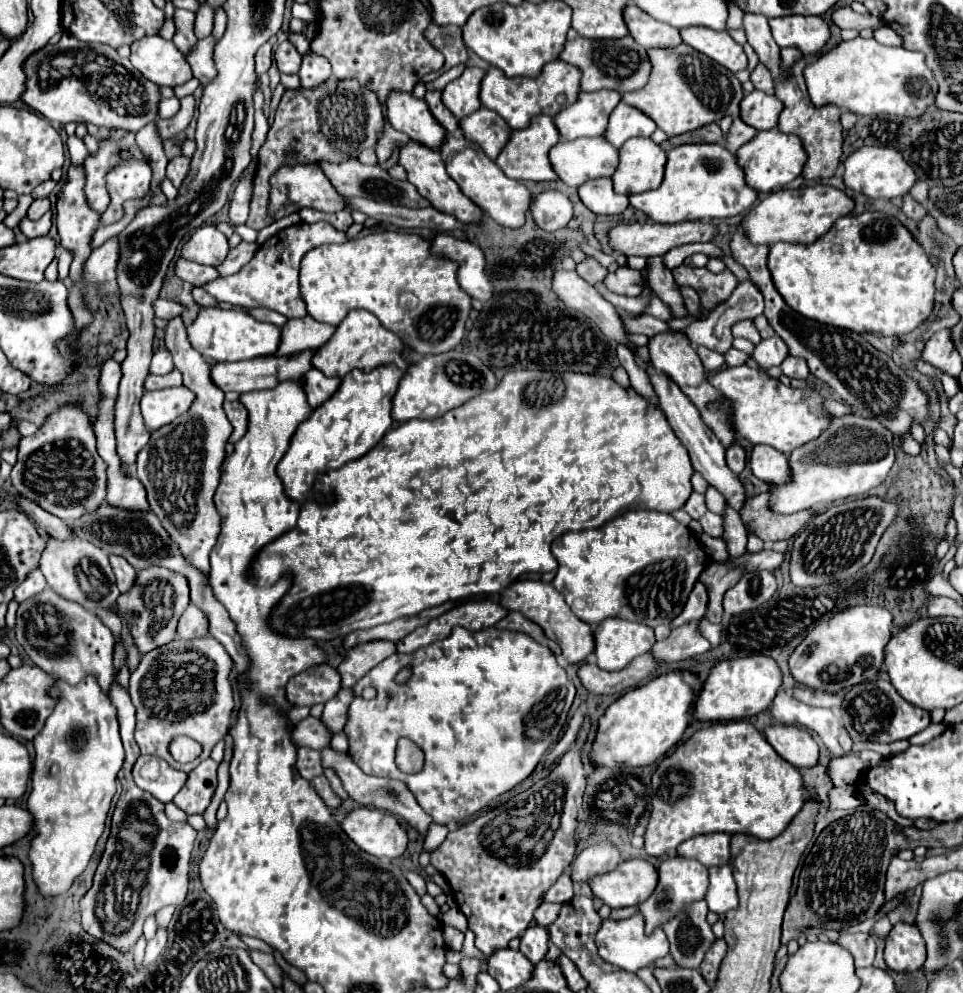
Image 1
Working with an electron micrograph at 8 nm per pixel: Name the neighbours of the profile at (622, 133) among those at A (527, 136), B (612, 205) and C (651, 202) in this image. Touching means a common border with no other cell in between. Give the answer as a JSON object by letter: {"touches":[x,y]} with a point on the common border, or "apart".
{"A":"apart","B":"apart","C":"apart"}

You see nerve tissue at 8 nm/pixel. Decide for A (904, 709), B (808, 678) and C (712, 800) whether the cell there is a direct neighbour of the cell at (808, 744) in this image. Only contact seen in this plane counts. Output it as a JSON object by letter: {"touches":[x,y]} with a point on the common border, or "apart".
{"A":"apart","B":"apart","C":{"touches":[776,751]}}

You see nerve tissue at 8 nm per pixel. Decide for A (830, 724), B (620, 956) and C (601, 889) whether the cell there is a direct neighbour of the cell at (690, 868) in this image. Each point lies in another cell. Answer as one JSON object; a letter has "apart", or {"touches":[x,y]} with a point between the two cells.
{"A":"apart","B":{"touches":[645,923]},"C":{"touches":[654,889]}}

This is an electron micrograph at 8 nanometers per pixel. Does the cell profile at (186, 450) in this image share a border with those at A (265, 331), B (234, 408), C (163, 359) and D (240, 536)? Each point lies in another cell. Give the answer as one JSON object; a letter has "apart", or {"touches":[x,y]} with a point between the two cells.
{"A":{"touches":[195,348]},"B":{"touches":[228,420]},"C":{"touches":[171,357]},"D":{"touches":[218,514]}}

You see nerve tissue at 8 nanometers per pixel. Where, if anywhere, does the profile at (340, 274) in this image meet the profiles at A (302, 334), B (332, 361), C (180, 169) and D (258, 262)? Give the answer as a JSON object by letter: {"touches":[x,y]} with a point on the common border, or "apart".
{"A":{"touches":[320,322]},"B":{"touches":[378,320]},"C":"apart","D":{"touches":[300,265]}}

